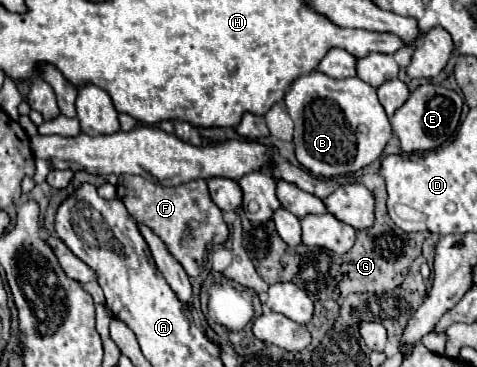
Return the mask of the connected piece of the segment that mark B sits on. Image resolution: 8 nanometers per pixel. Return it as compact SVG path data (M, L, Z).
M313 70L291 84L291 90L285 94L285 104L295 122L295 156L315 176L335 178L359 172L381 156L393 136L375 88L357 76L335 80Z

